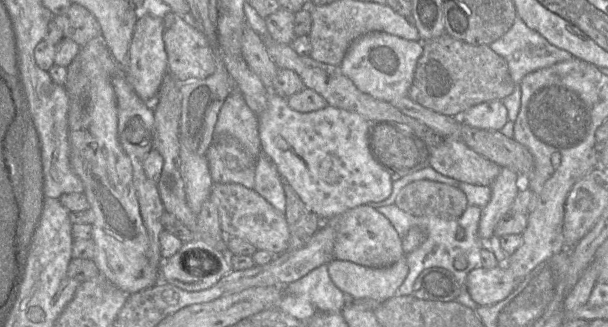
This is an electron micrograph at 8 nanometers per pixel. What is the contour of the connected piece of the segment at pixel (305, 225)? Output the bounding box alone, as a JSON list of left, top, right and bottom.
[284,181,322,251]

